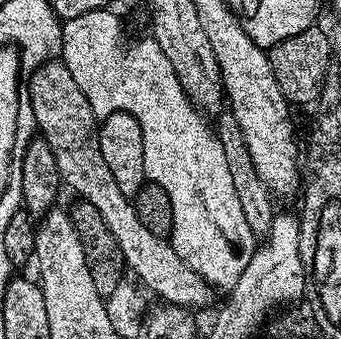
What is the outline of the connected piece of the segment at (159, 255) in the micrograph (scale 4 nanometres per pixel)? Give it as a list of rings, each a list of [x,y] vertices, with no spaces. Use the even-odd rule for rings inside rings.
[[[50,60],[44,62],[38,70],[28,75],[27,89],[33,115],[37,121],[40,137],[45,138],[55,154],[55,161],[61,173],[62,183],[77,193],[78,199],[95,204],[99,216],[103,216],[103,224],[111,228],[111,236],[119,244],[125,257],[126,267],[137,273],[140,285],[150,295],[158,294],[161,302],[170,302],[176,306],[188,306],[190,310],[200,311],[200,306],[209,306],[213,302],[214,287],[199,276],[175,252],[175,248],[166,239],[155,236],[148,228],[143,228],[139,216],[135,212],[132,201],[123,192],[119,192],[119,184],[115,184],[115,176],[111,176],[111,168],[107,168],[107,160],[103,160],[103,152],[99,152],[99,118],[95,107],[87,104],[87,96],[75,84],[75,76],[67,72],[64,62]]]

